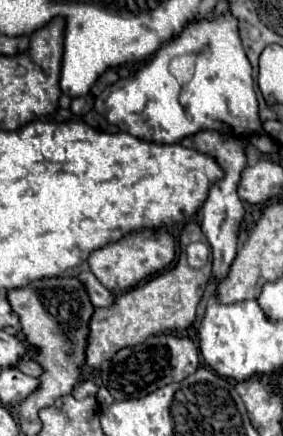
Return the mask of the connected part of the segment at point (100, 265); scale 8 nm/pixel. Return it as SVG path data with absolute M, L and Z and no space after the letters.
M144 229L140 233L132 233L120 241L114 241L102 249L96 249L90 257L90 271L98 277L98 281L108 287L110 291L118 293L118 291L126 291L132 289L134 285L138 285L142 279L150 277L152 273L164 269L166 265L170 265L170 261L174 259L176 251L174 251L174 239L166 229L160 231L150 231Z

